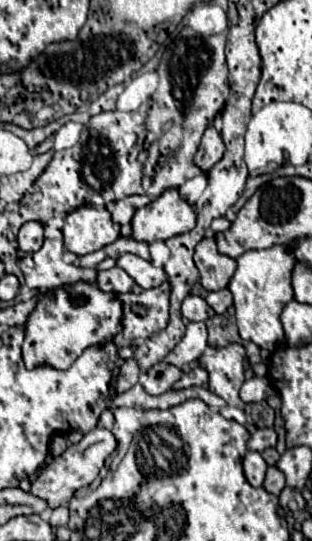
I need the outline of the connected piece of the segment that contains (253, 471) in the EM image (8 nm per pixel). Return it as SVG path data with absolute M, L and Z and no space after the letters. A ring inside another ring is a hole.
M248 451L244 455L242 463L244 463L244 475L246 475L248 483L252 487L262 487L264 475L266 475L266 469L268 469L266 461L262 459L262 455L260 453L254 453L254 451Z

